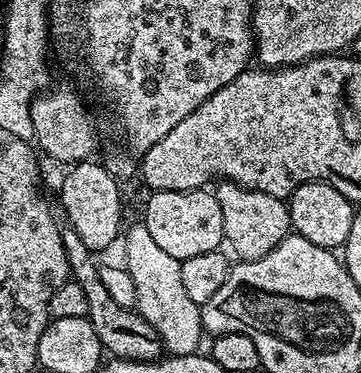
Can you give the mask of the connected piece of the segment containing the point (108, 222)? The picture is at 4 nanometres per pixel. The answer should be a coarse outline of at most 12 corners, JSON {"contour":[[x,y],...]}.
{"contour":[[103,162],[67,168],[60,203],[86,249],[119,240],[121,184]]}

